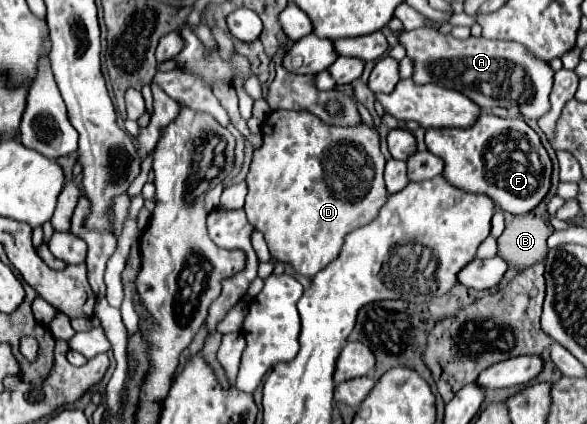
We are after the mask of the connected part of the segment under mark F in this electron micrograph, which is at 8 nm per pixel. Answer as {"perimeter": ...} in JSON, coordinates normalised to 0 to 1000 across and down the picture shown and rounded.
{"perimeter":[[[819,267],[813,285],[796,304],[727,304],[727,351],[758,380],[755,417],[792,450],[833,460],[857,498],[891,507],[918,483],[939,441],[939,375],[922,342],[918,318],[891,281],[853,281],[840,267]]]}

